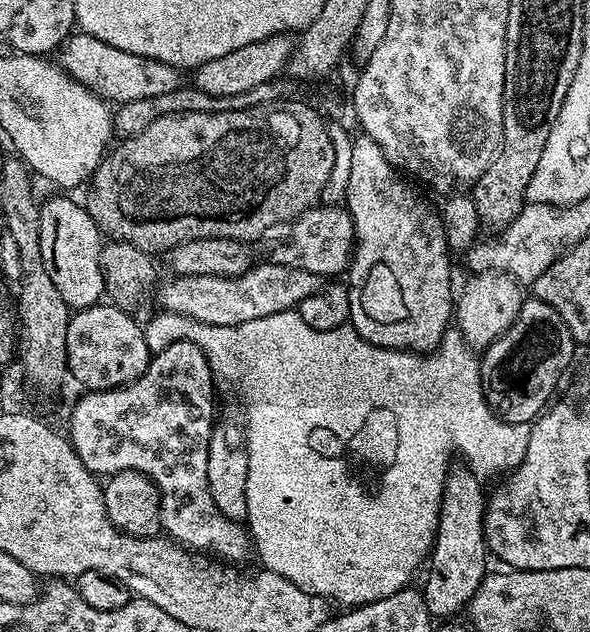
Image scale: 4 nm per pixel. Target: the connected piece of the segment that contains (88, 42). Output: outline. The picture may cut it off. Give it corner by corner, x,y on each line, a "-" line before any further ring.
79,31
60,49
60,67
87,90
114,106
136,102
140,98
156,98
160,94
172,94
172,90
183,87
183,73
170,64
156,58
144,58
140,54
128,54
128,50
116,50
100,38
92,38

